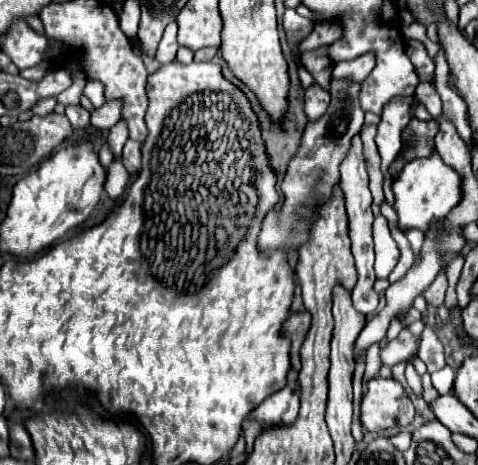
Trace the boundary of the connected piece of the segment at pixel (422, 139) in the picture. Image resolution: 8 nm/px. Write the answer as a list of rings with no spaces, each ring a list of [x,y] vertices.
[[[411,119],[411,123],[403,131],[403,141],[411,141],[413,149],[405,151],[405,159],[403,161],[395,161],[389,167],[391,175],[395,171],[399,171],[407,161],[411,161],[415,157],[427,157],[427,155],[431,155],[435,133],[437,133],[437,123],[423,123],[419,119]]]

